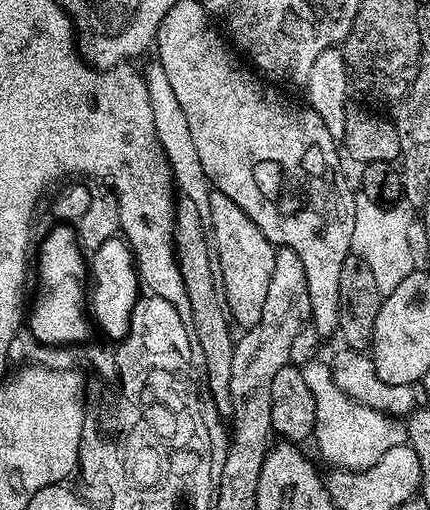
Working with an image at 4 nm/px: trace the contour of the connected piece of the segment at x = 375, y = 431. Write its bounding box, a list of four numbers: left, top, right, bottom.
[302,359,408,471]

